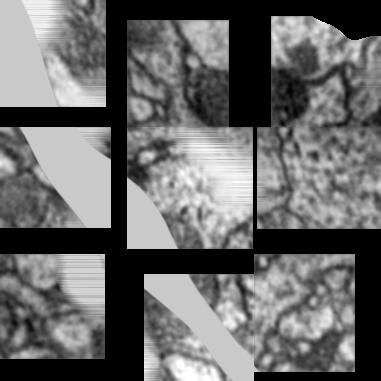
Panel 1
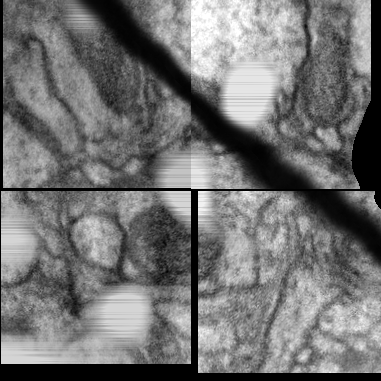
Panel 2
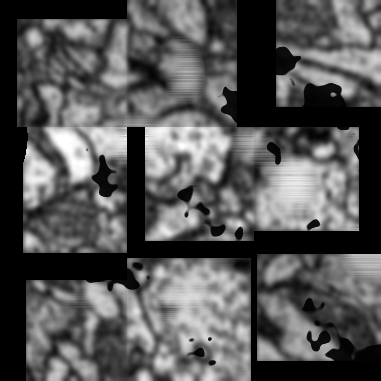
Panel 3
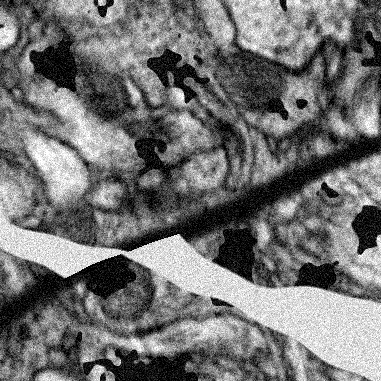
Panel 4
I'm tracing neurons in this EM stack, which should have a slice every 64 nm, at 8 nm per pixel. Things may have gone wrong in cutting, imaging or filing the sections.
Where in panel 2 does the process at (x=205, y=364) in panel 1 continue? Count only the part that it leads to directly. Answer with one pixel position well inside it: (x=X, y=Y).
(x=219, y=337)

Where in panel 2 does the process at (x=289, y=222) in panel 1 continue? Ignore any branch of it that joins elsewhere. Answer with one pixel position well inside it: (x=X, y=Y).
(x=322, y=244)

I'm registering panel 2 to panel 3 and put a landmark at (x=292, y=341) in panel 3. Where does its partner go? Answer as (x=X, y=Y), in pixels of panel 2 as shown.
(x=63, y=81)

